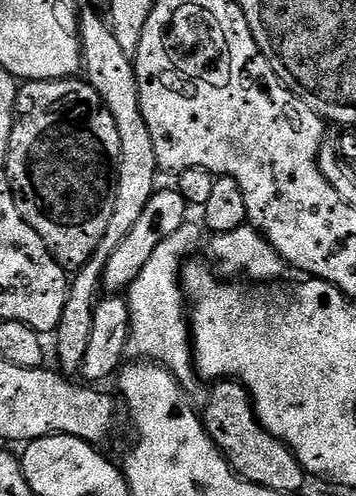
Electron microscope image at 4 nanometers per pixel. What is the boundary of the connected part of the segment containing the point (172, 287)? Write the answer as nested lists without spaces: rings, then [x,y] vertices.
[[[186,220],[183,228],[172,236],[167,236],[155,252],[143,264],[143,272],[135,276],[129,285],[127,301],[131,312],[129,329],[128,357],[133,360],[144,360],[165,367],[169,375],[185,389],[190,402],[204,404],[209,398],[210,387],[206,379],[197,373],[193,363],[193,339],[191,337],[191,318],[187,313],[187,299],[181,284],[181,267],[197,250],[203,230],[193,220]]]

